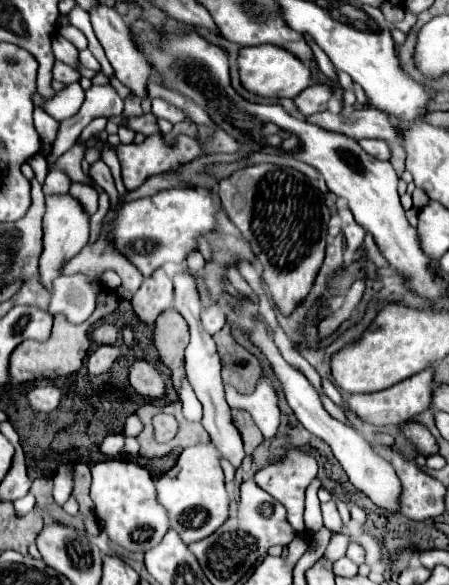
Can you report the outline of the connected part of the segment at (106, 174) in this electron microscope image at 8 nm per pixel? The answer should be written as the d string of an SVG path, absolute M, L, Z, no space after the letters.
M96 160L96 162L90 166L90 178L108 192L110 204L112 204L112 208L114 208L116 202L118 202L118 192L116 192L116 188L114 188L114 180L112 180L110 168L104 164L104 160Z

